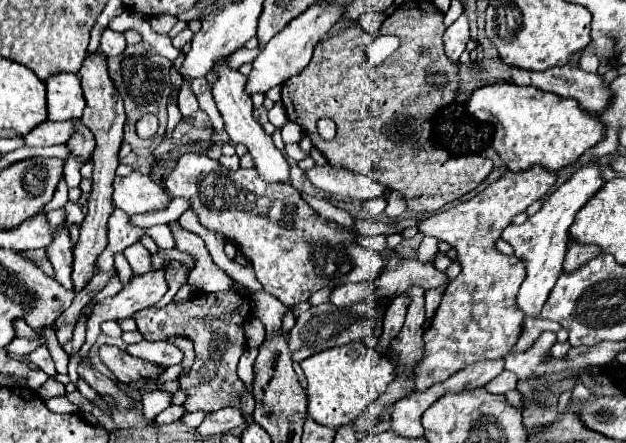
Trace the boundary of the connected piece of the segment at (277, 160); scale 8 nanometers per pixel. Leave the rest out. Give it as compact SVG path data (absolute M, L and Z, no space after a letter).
M220 59L220 63L214 63L214 69L216 69L216 81L212 85L212 95L218 105L218 111L222 113L224 127L226 127L226 133L230 135L232 143L242 143L248 147L248 153L252 155L254 169L258 171L260 179L264 179L266 183L290 183L290 165L288 165L284 153L274 147L270 135L266 135L262 125L258 121L254 121L252 99L246 91L246 75L228 67L226 59Z

